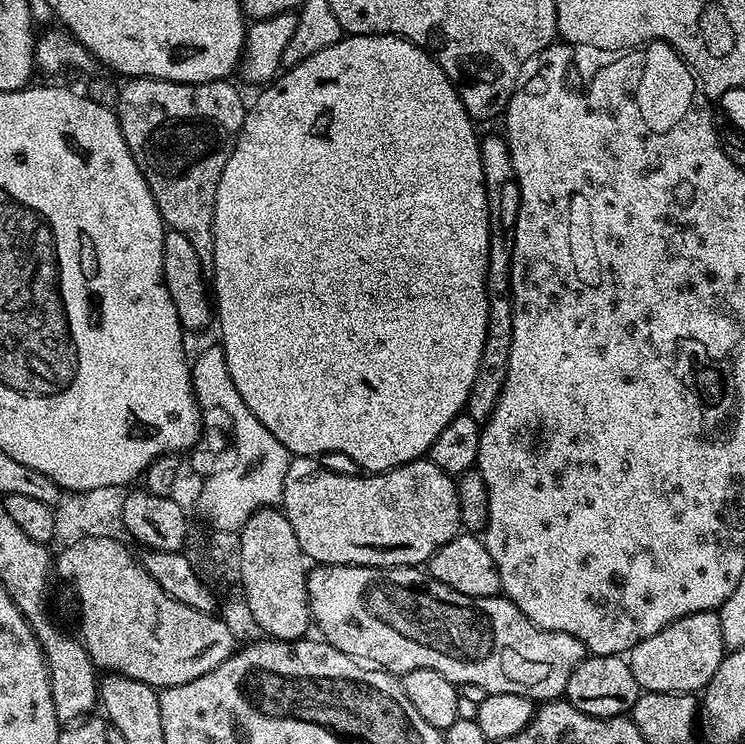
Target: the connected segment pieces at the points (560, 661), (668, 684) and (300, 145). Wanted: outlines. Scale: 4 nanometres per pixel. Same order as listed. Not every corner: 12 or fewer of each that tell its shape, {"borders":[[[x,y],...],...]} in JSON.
{"borders":[[[416,566],[308,572],[319,635],[389,674],[559,700],[581,640]],[[719,611],[670,622],[626,659],[644,692],[699,693],[726,655]],[[400,36],[251,101],[210,284],[296,458],[419,460],[488,333],[481,137]]]}

